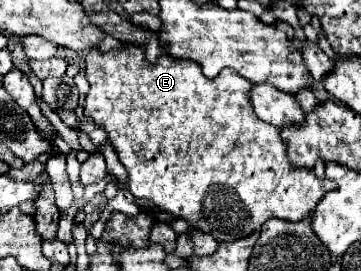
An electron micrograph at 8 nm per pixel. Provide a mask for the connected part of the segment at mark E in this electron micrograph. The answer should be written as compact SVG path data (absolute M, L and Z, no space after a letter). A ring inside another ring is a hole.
M131 44L131 46L125 46L121 50L109 50L109 52L97 52L97 48L89 50L87 56L85 56L85 76L91 84L91 90L85 98L85 114L93 118L93 122L103 128L107 134L109 134L109 140L113 142L113 148L121 160L121 164L125 166L127 174L129 174L129 190L133 196L137 198L147 198L151 202L155 202L157 206L165 208L171 216L175 218L183 218L187 222L191 222L195 228L215 236L219 242L233 242L233 240L239 240L239 238L245 238L249 236L251 232L257 232L263 222L267 222L269 218L281 218L281 220L289 220L289 222L299 222L303 218L309 218L313 216L315 212L315 206L317 202L325 196L325 184L323 180L319 180L315 176L315 172L311 168L301 168L301 166L295 166L289 158L287 158L287 144L283 142L281 138L281 130L277 130L275 126L271 124L265 124L263 120L257 118L253 106L251 106L251 100L249 100L249 92L253 88L253 84L245 78L241 78L237 72L233 70L223 70L219 72L217 78L209 80L203 76L201 68L189 60L173 60L171 56L167 54L161 54L155 62L149 62L145 58L145 48L143 46L137 46L137 44Z

